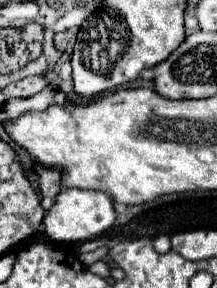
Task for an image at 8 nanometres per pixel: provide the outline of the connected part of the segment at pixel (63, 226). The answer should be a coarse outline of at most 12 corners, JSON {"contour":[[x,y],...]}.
{"contour":[[67,188],[45,214],[53,242],[77,244],[113,226],[113,200]]}

